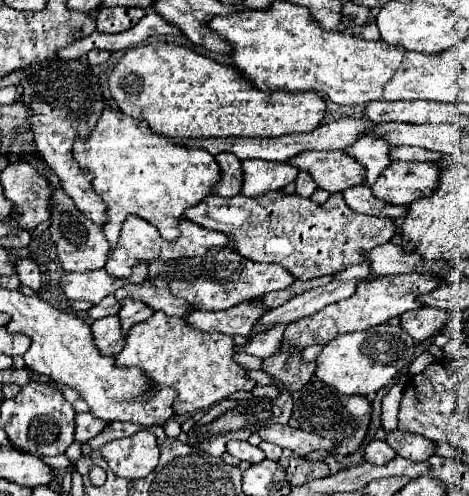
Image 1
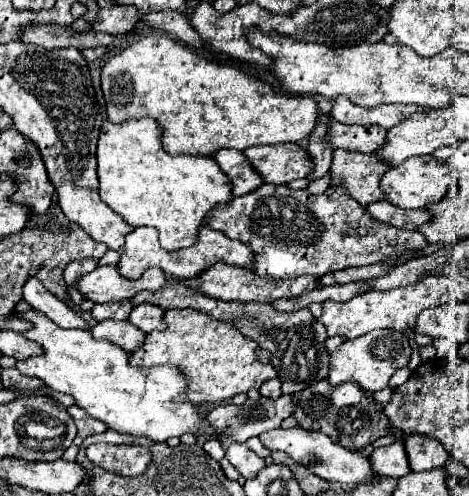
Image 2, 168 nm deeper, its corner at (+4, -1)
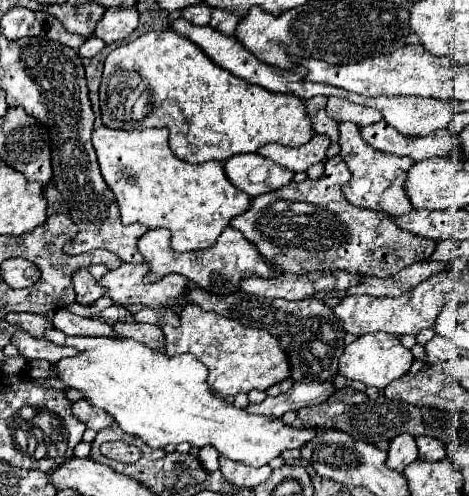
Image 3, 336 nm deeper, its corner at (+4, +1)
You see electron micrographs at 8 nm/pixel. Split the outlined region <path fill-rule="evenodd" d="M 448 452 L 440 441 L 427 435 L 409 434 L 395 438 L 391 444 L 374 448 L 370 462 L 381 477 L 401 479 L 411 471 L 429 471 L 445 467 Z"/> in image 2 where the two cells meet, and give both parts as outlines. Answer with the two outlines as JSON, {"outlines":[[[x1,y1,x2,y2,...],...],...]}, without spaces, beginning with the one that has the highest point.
{"outlines":[[[405,435,405,448,411,471,429,471,445,467,448,452,440,441,427,435]],[[395,438,391,444,374,448,370,457,372,470,381,477,401,479,410,473,410,466,405,448,405,438]]]}

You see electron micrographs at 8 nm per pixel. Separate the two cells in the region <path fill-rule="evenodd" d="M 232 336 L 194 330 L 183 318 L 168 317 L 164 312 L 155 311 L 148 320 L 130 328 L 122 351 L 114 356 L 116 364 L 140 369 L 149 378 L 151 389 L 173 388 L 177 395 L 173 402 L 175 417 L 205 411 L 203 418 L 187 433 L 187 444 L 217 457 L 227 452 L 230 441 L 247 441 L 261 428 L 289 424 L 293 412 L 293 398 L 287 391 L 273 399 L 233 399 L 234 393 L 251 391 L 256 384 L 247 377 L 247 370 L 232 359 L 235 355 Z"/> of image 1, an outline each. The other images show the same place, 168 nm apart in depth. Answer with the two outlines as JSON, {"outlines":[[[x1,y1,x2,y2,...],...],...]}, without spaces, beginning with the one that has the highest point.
{"outlines":[[[155,311,148,320,130,328,122,351,115,354,114,360,116,364,140,369,149,378,153,390,173,388,177,395,173,402,175,417,194,415,233,397,238,391,251,391,256,385,247,377,247,370,232,359,235,355,232,336,194,330,194,327,184,323,183,318,168,317,164,312]],[[285,391,278,397,252,398,252,400,233,399,229,397,211,406,205,411,203,418,198,420,187,434,190,447,221,457,227,452,227,444,230,441,247,441,253,432,259,432,261,428,267,428,273,424,289,424,293,412,293,398,291,393]]]}

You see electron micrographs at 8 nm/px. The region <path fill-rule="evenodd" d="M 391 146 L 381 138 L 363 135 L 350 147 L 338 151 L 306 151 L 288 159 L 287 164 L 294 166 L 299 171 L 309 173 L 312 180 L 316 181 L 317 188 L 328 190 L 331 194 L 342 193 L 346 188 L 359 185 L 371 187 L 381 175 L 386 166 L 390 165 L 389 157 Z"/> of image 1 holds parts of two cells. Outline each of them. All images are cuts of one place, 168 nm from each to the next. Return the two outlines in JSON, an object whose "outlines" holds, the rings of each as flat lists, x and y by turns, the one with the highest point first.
{"outlines":[[[366,135,356,140,350,147,343,149,350,158,364,167,363,185,369,187,380,177,384,168,390,165,389,150,391,146,386,141]],[[343,150,306,151,288,159,287,164,309,173,317,188,328,190,331,194,363,185,365,178,364,167]]]}

